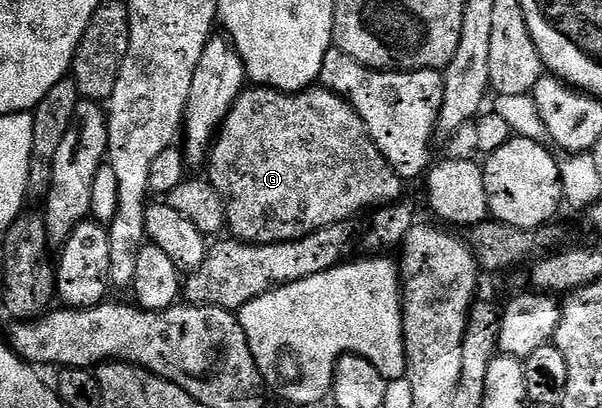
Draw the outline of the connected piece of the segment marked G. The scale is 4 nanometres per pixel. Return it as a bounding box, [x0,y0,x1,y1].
[206,87,405,245]

